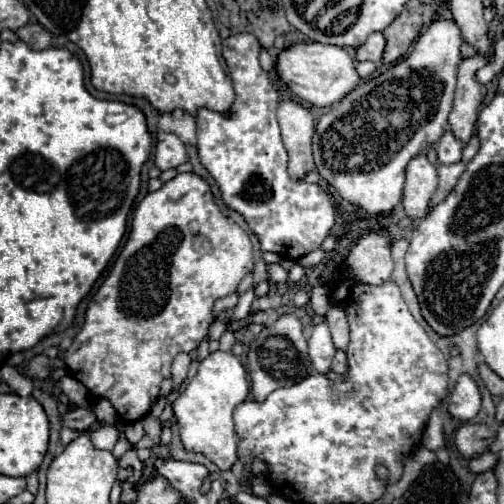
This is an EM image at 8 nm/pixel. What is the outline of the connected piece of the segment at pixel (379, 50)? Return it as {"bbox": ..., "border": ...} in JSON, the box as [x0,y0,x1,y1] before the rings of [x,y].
{"bbox":[357,32,385,64],"border":[[[375,32],[367,38],[365,46],[357,48],[357,60],[371,60],[375,64],[381,64],[383,50],[385,50],[385,36],[383,32]]]}

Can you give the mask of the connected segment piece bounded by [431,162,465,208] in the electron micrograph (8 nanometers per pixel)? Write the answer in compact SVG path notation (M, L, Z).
M455 162L451 166L445 164L437 164L437 174L439 174L439 184L435 190L435 198L431 198L431 208L437 206L439 202L443 202L443 198L447 198L447 194L455 188L459 176L463 174L465 164L463 162Z

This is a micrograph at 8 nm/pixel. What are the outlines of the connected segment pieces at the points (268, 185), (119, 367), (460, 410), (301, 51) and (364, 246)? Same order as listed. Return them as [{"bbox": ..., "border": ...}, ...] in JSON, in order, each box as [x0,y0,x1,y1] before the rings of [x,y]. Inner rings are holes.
[{"bbox":[195,32,335,260],"border":[[[249,32],[231,34],[223,40],[223,58],[227,62],[229,76],[235,88],[235,100],[229,108],[229,114],[213,112],[209,108],[199,108],[195,122],[197,122],[197,148],[203,166],[215,178],[223,202],[237,210],[249,224],[249,228],[259,236],[263,252],[275,252],[287,260],[299,260],[311,250],[317,250],[321,242],[327,238],[335,224],[335,206],[331,196],[317,184],[295,182],[287,174],[287,152],[281,142],[281,132],[275,118],[275,108],[279,104],[279,90],[259,64],[259,42]]]},{"bbox":[63,174,253,422],"border":[[[179,174],[177,178],[169,180],[163,184],[161,190],[157,192],[151,192],[147,194],[139,206],[135,208],[135,214],[133,214],[133,222],[131,222],[131,232],[129,232],[129,238],[123,246],[123,250],[119,252],[117,260],[113,262],[113,268],[111,272],[107,274],[107,278],[103,280],[103,284],[99,286],[99,290],[95,292],[89,308],[87,308],[87,314],[85,314],[85,322],[83,322],[83,328],[79,330],[79,334],[75,336],[71,348],[65,352],[63,360],[65,360],[65,366],[69,370],[69,374],[79,380],[89,392],[91,392],[91,398],[99,400],[99,398],[105,398],[111,402],[111,406],[117,410],[119,418],[123,422],[137,422],[141,420],[145,414],[149,414],[149,408],[151,404],[159,398],[159,388],[161,388],[161,382],[165,378],[171,376],[171,364],[173,364],[173,358],[179,354],[179,352],[191,352],[199,346],[199,342],[207,336],[209,332],[209,326],[213,322],[213,304],[229,294],[233,294],[239,286],[239,282],[243,280],[243,276],[247,272],[253,270],[253,244],[251,244],[251,238],[247,236],[247,232],[231,222],[227,216],[223,216],[223,212],[219,210],[219,206],[215,204],[213,200],[213,192],[211,192],[211,186],[199,178],[197,174]]]},{"bbox":[449,374,481,422],"border":[[[463,374],[449,396],[449,414],[459,422],[469,422],[481,408],[481,394],[471,376]]]},{"bbox":[277,42,361,108],"border":[[[301,42],[283,50],[277,58],[277,74],[291,88],[293,94],[303,98],[305,102],[311,102],[317,108],[329,108],[335,102],[341,102],[361,82],[349,50],[319,42]]]},{"bbox":[345,234,393,284],"border":[[[365,234],[345,258],[345,274],[363,284],[383,284],[393,272],[391,240],[383,234]]]}]

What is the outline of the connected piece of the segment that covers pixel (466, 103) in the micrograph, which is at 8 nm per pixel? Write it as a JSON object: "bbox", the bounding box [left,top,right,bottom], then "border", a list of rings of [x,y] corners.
{"bbox":[449,48,493,144],"border":[[[493,48],[489,50],[489,56],[475,54],[471,58],[463,58],[459,64],[455,102],[453,102],[453,110],[449,114],[449,128],[465,144],[475,134],[479,106],[481,106],[485,90],[487,90],[483,84],[479,84],[475,80],[475,72],[479,68],[483,68],[485,64],[489,64],[491,56],[493,56]]]}

